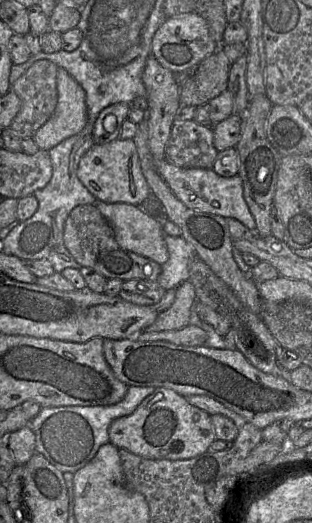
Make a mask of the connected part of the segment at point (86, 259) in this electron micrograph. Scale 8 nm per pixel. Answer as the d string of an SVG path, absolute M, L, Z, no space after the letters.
M94 204L78 205L70 212L64 224L63 240L78 264L93 269L107 280L157 281L162 270L157 262L122 248L115 240L112 227Z

